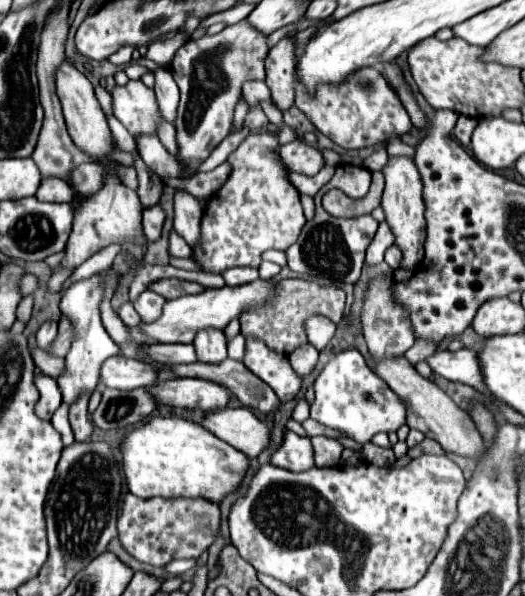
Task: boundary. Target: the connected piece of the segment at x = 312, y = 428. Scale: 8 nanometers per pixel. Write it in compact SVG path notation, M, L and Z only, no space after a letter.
M312 418L304 420L304 422L302 422L302 428L308 432L308 436L310 436L310 438L312 438L312 436L320 436L320 434L324 434L324 436L330 436L330 438L340 438L340 436L342 436L342 434L338 434L338 432L330 430L330 428L324 428L322 424L314 422Z

